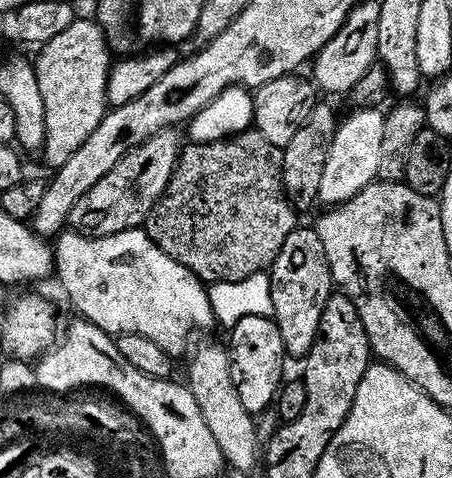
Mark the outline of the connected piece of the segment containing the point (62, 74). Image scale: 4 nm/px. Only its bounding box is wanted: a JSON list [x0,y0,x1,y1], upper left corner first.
[34,18,110,166]

